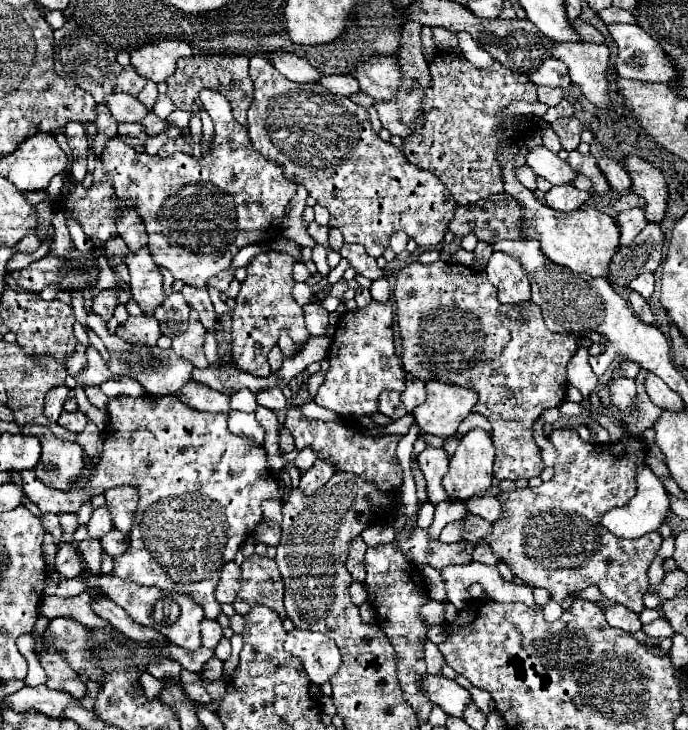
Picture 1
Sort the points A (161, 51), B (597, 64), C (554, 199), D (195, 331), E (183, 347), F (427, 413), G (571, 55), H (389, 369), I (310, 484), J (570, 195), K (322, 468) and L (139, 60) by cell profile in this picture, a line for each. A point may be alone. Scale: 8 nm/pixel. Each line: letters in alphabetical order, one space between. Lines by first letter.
A L
B G
C J
D E
F
H
I K

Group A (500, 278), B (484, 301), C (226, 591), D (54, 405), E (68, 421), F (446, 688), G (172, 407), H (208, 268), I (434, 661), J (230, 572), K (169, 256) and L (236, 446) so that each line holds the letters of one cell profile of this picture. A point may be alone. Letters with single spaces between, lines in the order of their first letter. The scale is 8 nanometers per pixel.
A
B
C J
D
E
F
G L
H K
I

